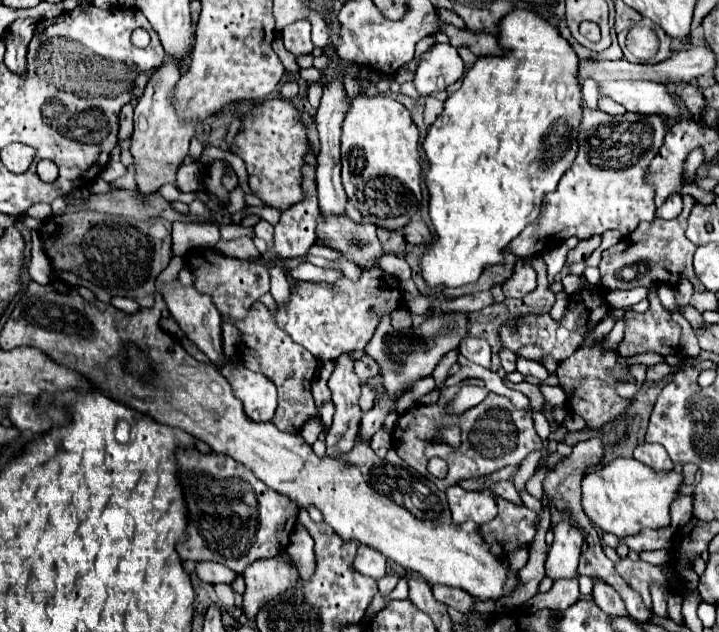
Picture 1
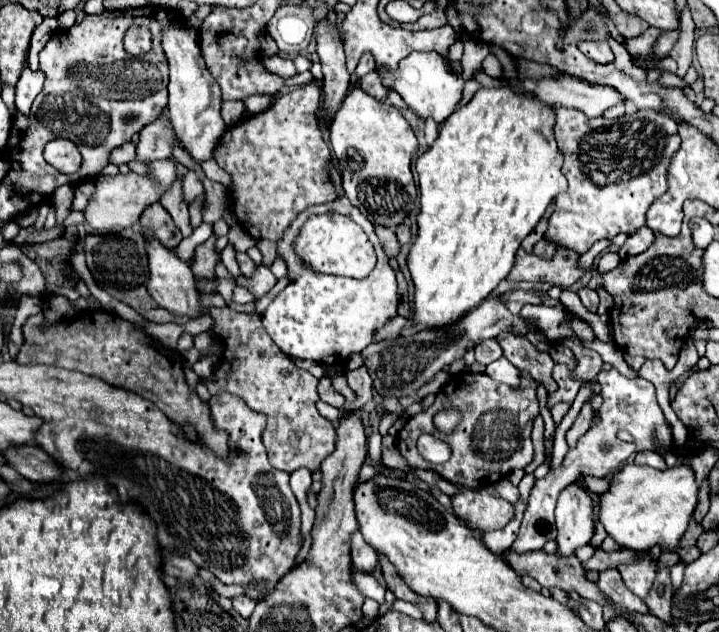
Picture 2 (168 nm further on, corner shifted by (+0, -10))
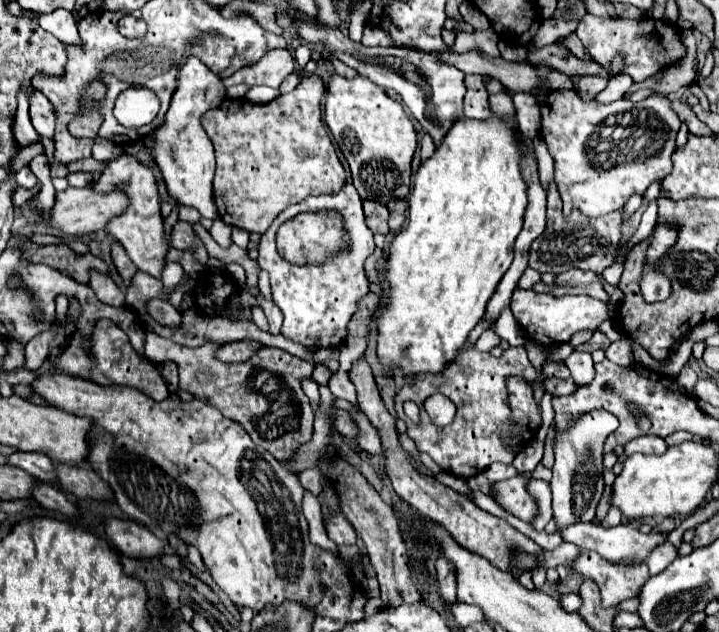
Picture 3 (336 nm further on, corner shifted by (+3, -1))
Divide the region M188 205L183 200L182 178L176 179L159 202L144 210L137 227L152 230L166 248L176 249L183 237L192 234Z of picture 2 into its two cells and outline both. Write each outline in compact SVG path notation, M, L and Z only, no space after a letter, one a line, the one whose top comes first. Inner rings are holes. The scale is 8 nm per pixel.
M182 178L176 179L166 192L160 197L160 204L172 216L174 225L180 229L183 237L192 234L192 226L190 225L190 217L188 215L188 205L183 200Z
M155 202L147 210L144 210L136 226L139 230L152 230L158 241L169 249L176 249L183 240L180 229L174 225L172 216L168 214L160 202Z

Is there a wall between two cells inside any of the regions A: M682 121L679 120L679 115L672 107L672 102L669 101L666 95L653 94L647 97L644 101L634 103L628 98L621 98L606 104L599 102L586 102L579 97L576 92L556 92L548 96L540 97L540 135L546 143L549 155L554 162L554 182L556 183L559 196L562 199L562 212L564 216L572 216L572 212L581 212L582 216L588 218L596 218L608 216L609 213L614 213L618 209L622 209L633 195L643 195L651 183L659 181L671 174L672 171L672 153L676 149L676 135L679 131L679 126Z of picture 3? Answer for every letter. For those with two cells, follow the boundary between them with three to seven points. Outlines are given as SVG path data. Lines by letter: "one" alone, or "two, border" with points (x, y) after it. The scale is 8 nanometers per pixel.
A: one

